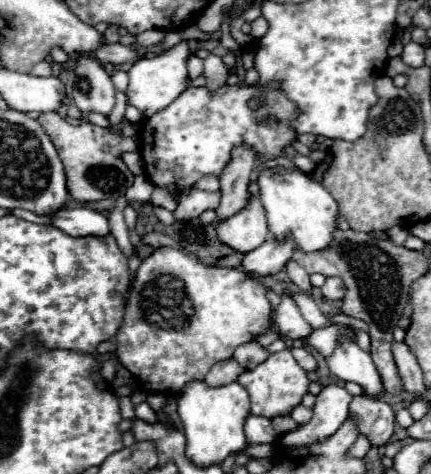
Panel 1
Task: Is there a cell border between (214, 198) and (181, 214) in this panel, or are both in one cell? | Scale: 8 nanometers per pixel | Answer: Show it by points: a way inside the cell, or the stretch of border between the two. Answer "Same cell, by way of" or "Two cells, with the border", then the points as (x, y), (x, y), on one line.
Same cell, by way of (189, 206)

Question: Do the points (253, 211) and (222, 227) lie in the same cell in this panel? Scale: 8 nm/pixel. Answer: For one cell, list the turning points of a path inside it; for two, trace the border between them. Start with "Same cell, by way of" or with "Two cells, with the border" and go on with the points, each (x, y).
Same cell, by way of (246, 229)

